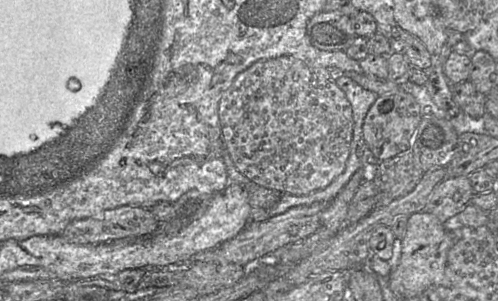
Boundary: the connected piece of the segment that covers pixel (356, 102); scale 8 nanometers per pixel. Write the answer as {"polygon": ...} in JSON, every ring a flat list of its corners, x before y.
{"polygon":[[347,76,336,78,335,83,345,93,352,108,353,138,351,151,356,151,359,142,364,141,362,126,365,116,379,96,370,90,364,89]]}

